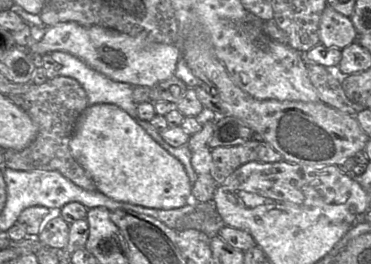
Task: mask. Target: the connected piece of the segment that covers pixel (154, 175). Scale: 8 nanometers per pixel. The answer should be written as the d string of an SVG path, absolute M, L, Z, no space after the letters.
M115 104L89 105L74 126L69 147L72 156L93 180L96 190L115 201L154 209L177 209L193 202L193 184L183 164Z

